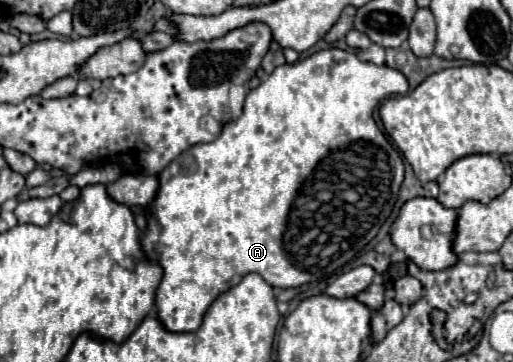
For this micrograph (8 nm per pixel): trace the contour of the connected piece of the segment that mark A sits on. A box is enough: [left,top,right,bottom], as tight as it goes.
[142,49,408,331]

